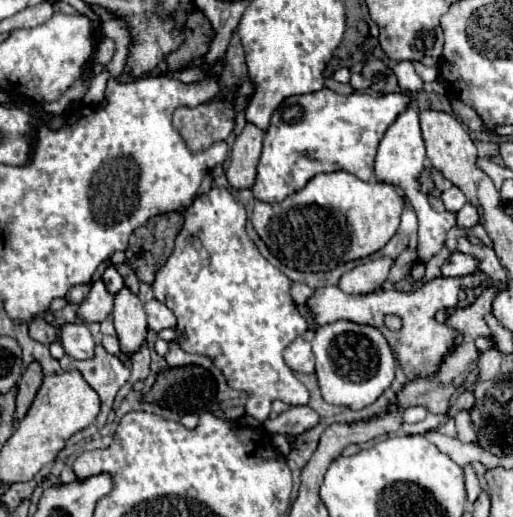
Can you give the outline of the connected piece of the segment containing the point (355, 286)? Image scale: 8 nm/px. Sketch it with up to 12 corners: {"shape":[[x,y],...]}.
{"shape":[[394,260],[360,264],[340,278],[346,294],[374,292],[386,282]]}

